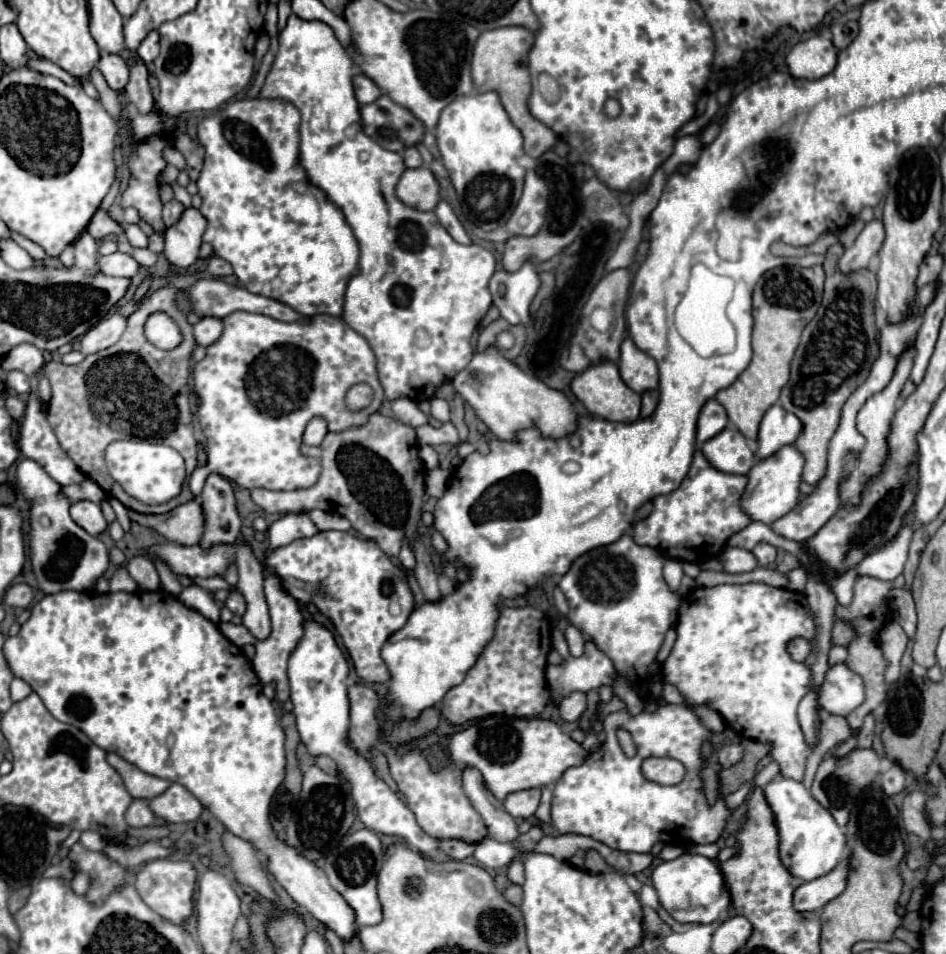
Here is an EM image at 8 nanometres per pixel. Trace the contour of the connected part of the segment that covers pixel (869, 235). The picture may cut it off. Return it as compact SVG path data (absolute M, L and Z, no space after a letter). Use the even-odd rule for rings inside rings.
M872 219L870 223L864 225L854 245L846 249L844 255L840 257L840 271L850 273L868 267L872 255L880 251L882 243L884 243L884 223L880 219Z

